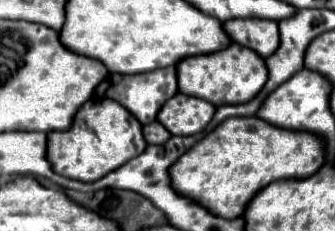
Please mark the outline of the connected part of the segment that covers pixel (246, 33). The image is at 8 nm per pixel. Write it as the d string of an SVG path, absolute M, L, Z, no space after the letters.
M237 19L237 21L225 21L227 35L261 57L269 57L277 51L279 45L279 29L277 21L261 21L261 19Z

